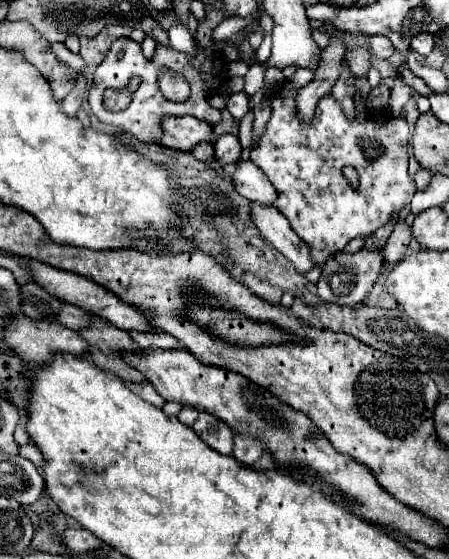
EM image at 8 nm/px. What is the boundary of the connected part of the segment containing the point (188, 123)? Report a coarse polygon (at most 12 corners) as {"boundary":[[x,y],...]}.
{"boundary":[[196,117],[164,119],[164,145],[192,153],[212,125]]}

